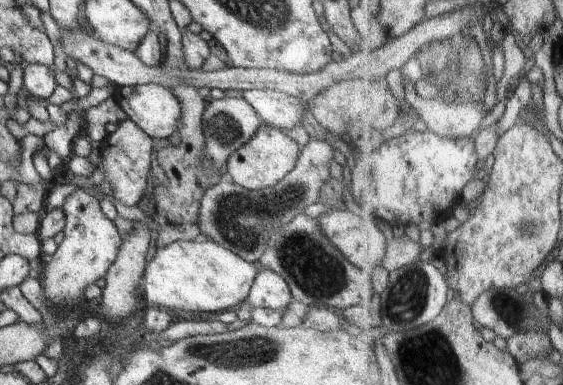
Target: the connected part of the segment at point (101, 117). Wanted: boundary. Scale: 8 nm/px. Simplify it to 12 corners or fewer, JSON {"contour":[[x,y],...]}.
{"contour":[[114,97],[83,112],[84,134],[103,142],[107,122],[128,119]]}

